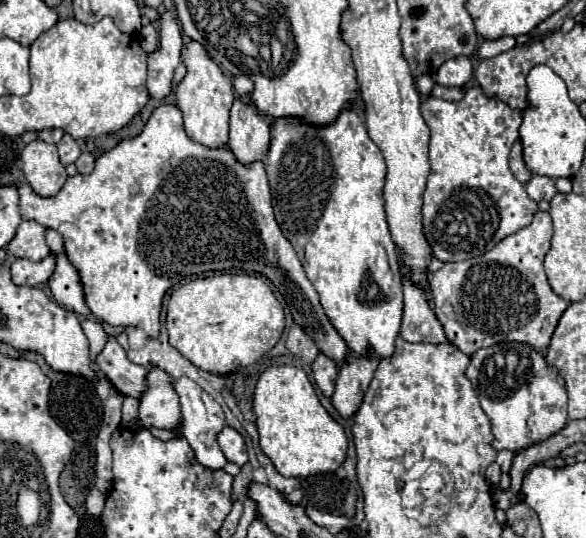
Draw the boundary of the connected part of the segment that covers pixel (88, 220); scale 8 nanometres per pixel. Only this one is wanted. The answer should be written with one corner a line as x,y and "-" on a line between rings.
161,105
153,111
153,115
149,117
147,125
143,127
141,135
135,137
135,139
127,139
127,141
121,141
115,149
107,151
105,155
101,155
95,163
95,169
91,175
75,175
75,177
69,177
67,183
63,185
63,189
55,195
55,197
39,197
37,193
31,191
31,187
25,183
25,185
17,185
19,189
19,209
21,209
21,217
23,219
31,219
31,221
37,221
39,225
43,225
45,229
55,229
63,235
63,241
65,241
65,255
67,259
77,267
79,275
81,275
81,283
83,283
83,289
85,289
85,301
87,301
87,307
91,309
91,313
99,319
99,321
105,321
109,325
115,325
115,327
127,327
127,325
133,325
133,327
139,327
143,329
149,337
157,337
159,335
159,313
161,313
161,299
165,295
165,291
169,287
173,287
177,281
185,279
187,275
193,275
193,273
205,273
205,271
225,271
225,269
243,269
243,271
255,271
255,273
261,273
265,275
277,289
279,293
283,295
283,299
287,301
289,309
291,309
291,315
295,319
295,323
313,339
313,343
317,343
317,349
323,353
323,355
329,355
329,359
333,359
337,363
337,367
341,367
341,363
345,363
345,355
349,355
349,349
345,345
345,341
339,337
339,333
335,331
335,327
329,323
321,303
319,303
319,295
317,291
313,289
311,281
305,277
305,271
303,271
303,265
299,261
299,257
295,255
291,243
283,237
275,217
273,217
273,207
271,207
271,191
269,191
269,183
267,183
267,175
265,175
265,169
263,169
263,163
251,163
251,165
241,165
235,161
233,153
225,147
221,149
221,157
219,157
219,151
217,149
209,149
209,147
203,147
199,143
193,143
187,135
185,135
185,129
183,129
183,115
181,111
175,107
175,105

